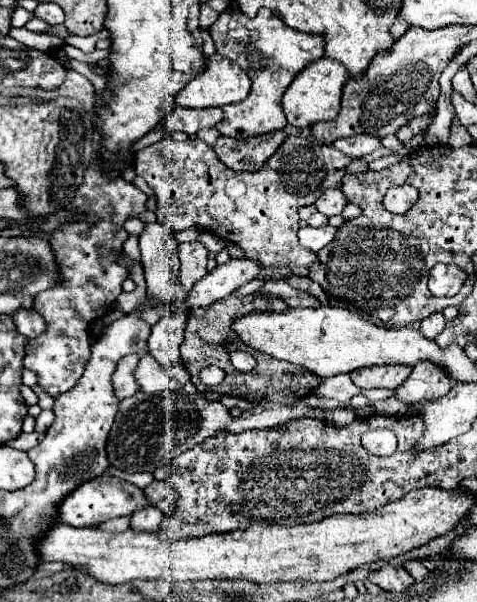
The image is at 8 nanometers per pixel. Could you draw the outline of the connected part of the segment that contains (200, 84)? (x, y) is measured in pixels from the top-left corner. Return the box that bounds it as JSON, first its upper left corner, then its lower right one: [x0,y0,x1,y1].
[176,54,250,108]

